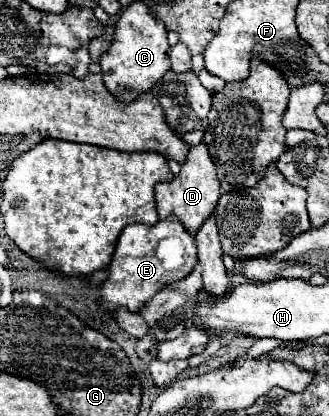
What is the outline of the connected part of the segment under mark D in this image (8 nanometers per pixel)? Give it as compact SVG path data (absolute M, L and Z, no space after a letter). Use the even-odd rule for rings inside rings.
M201 142L199 146L193 146L185 164L181 166L181 174L173 178L171 182L163 182L155 186L155 200L157 200L157 212L159 218L167 218L169 214L175 214L187 232L197 234L201 222L215 210L219 200L219 180L215 176L215 164L207 152L207 146Z

